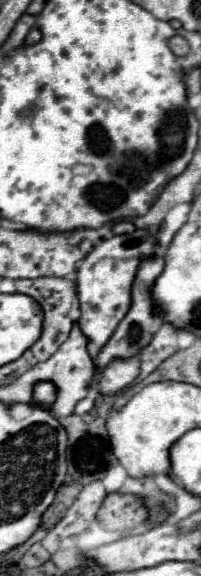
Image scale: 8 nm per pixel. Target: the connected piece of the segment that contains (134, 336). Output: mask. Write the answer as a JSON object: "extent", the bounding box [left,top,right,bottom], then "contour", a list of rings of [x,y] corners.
{"extent":[94,257,164,367],"contour":[[[162,257],[144,259],[140,263],[136,281],[132,285],[132,307],[126,313],[126,317],[120,321],[120,325],[116,327],[116,331],[108,339],[108,343],[94,357],[96,367],[106,367],[106,365],[110,365],[110,361],[116,361],[118,357],[138,357],[140,351],[150,343],[150,337],[154,337],[152,327],[154,327],[156,321],[160,321],[160,317],[154,317],[154,301],[150,301],[150,285],[154,285],[154,281],[158,279],[158,273],[162,273],[162,269],[164,269],[164,259]]]}

